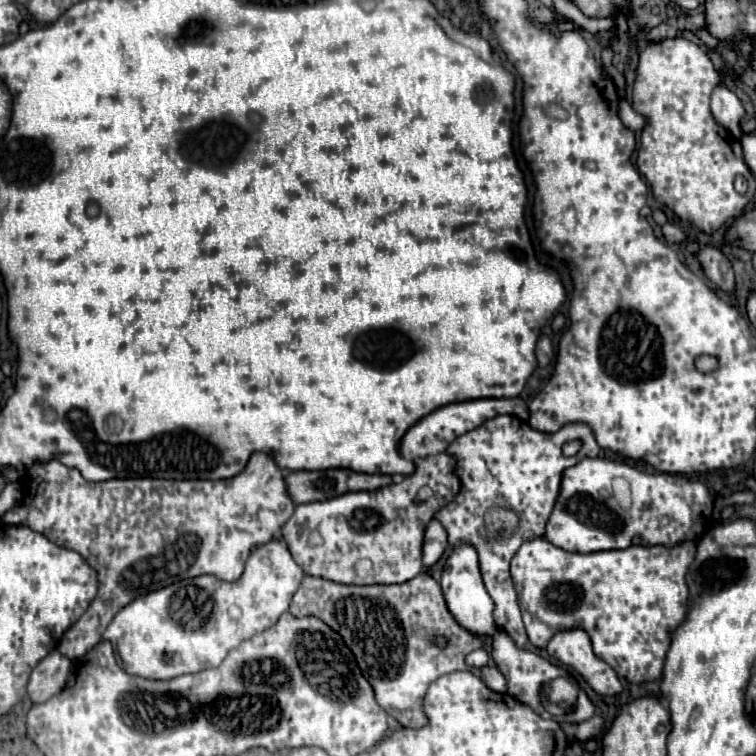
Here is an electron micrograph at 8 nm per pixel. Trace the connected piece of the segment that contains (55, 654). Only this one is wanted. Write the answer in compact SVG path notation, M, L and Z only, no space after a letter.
M52 650L44 660L38 662L38 666L30 674L28 694L32 702L40 704L46 702L50 696L58 694L66 684L68 672L70 672L70 660L58 650Z

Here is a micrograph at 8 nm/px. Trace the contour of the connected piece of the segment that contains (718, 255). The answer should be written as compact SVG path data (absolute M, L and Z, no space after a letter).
M704 246L696 252L696 260L706 272L708 280L712 280L722 290L734 290L734 272L728 258L714 246Z

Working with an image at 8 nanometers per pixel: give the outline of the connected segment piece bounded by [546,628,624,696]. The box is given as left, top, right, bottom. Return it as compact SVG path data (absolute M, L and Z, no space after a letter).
M580 628L558 632L550 640L546 652L558 664L574 668L596 694L616 696L624 690L616 672L604 660L594 656L590 638Z

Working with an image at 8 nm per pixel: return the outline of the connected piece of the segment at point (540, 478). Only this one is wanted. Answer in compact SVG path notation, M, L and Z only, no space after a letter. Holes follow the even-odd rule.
M496 416L456 438L456 442L448 446L448 452L458 458L456 472L462 480L462 488L454 502L436 514L436 520L446 528L452 548L460 542L468 542L478 550L478 556L482 558L482 578L494 600L496 626L522 650L526 648L528 636L510 576L510 562L526 540L542 538L546 534L546 522L560 496L564 470L576 466L586 456L596 458L600 446L588 424L566 424L556 434L546 434L534 430L516 416ZM574 438L584 442L582 450L572 458L562 456L560 446ZM492 518L500 518L500 522L492 522Z

